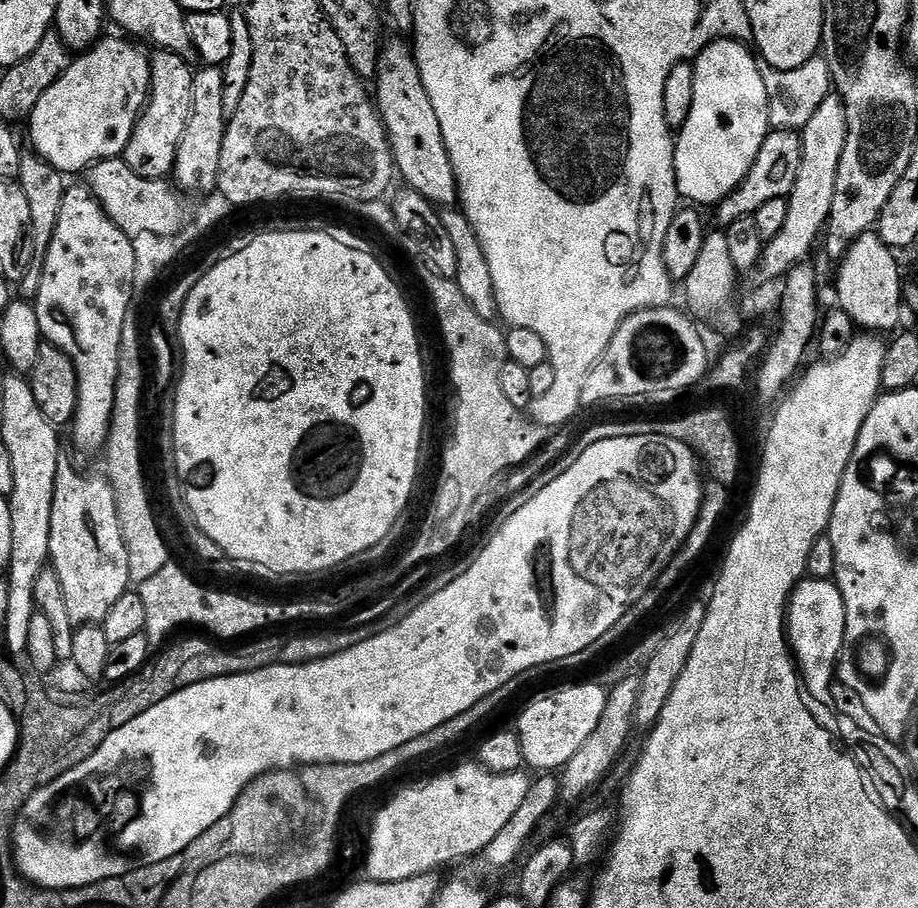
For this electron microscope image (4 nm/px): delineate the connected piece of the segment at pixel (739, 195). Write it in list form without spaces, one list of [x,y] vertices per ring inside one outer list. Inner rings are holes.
[[[787,128],[769,131],[766,142],[762,142],[762,150],[758,150],[758,158],[754,166],[746,174],[746,178],[736,191],[715,205],[717,225],[727,226],[738,222],[738,218],[755,216],[758,206],[770,202],[773,198],[789,196],[794,190],[794,182],[798,182],[798,166],[802,166],[801,133]]]

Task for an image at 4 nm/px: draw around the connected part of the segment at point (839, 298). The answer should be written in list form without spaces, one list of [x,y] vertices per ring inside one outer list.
[[[875,231],[859,236],[846,255],[838,261],[840,273],[836,276],[835,303],[855,322],[857,329],[872,334],[888,334],[900,320],[902,309],[902,283],[897,253],[882,242]]]

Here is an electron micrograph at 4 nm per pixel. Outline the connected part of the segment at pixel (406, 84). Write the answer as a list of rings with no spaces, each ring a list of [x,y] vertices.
[[[406,39],[392,40],[383,45],[378,58],[378,70],[374,77],[374,103],[379,111],[380,120],[388,132],[388,141],[392,147],[392,162],[395,171],[404,179],[409,188],[418,190],[422,198],[426,198],[433,206],[452,206],[457,203],[460,191],[456,185],[454,166],[450,162],[450,154],[446,150],[446,142],[442,138],[442,126],[438,123],[438,114],[434,114],[434,106],[430,103],[430,94],[426,94],[426,86],[422,86],[422,74],[418,70],[416,54],[411,43]]]

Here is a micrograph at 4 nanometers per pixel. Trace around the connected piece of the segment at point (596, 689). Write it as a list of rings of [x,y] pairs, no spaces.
[[[597,682],[591,684],[572,684],[569,688],[560,688],[549,696],[540,696],[532,700],[520,712],[514,724],[514,731],[522,742],[522,754],[525,765],[540,774],[552,774],[562,770],[578,754],[582,742],[590,738],[599,724],[602,712],[606,710],[608,692]]]

